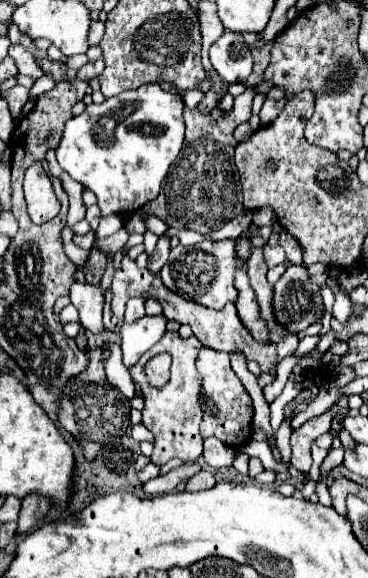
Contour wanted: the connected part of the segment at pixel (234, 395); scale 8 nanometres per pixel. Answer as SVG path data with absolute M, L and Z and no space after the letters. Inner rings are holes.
M201 348L197 370L203 376L203 422L201 422L201 436L209 438L215 436L227 446L241 446L251 440L251 418L253 418L253 402L247 390L243 388L241 380L235 376L229 364L227 352L217 352L211 348Z

